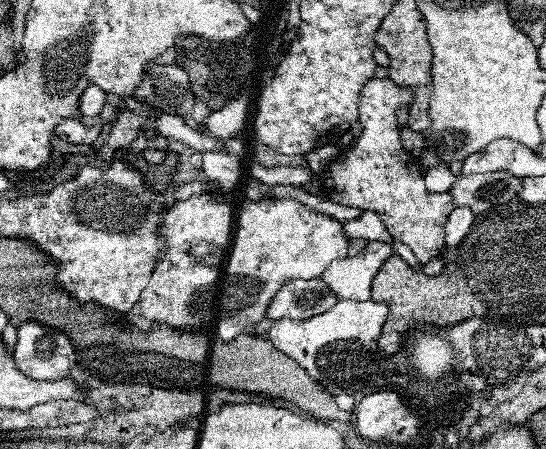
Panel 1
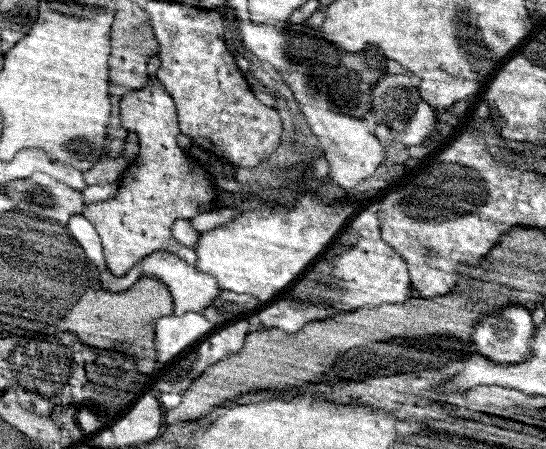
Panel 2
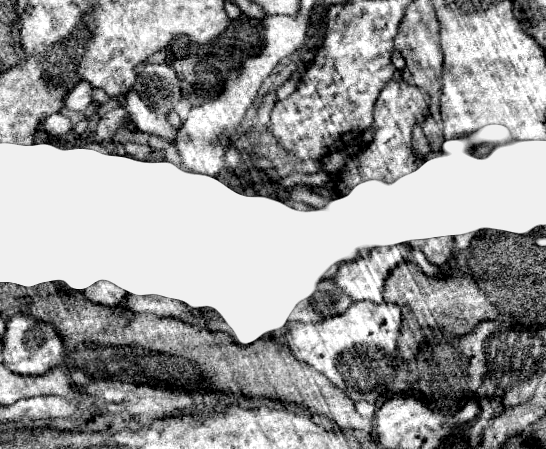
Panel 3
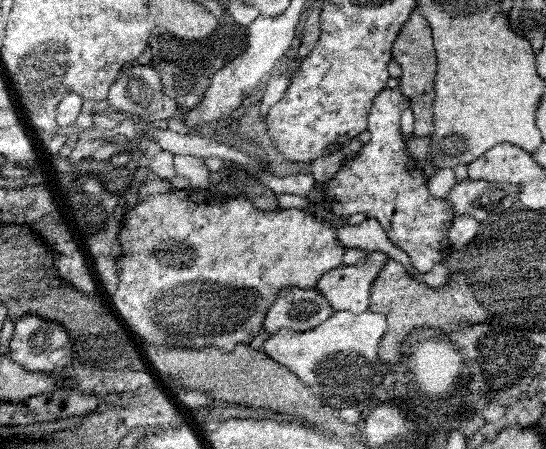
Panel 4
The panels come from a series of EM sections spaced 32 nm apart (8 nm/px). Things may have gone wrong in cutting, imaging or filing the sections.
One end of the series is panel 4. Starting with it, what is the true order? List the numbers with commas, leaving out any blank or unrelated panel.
4, 1, 3, 2

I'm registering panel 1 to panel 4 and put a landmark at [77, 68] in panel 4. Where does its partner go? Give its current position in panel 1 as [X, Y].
[97, 62]

